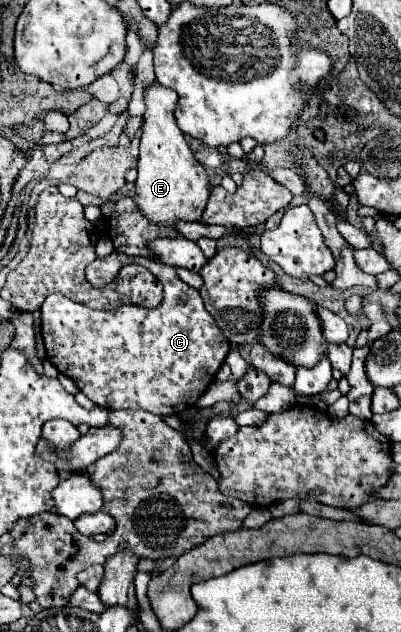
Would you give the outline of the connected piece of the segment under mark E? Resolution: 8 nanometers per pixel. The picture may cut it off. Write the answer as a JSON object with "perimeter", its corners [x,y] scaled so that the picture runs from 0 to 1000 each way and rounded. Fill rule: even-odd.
{"perimeter":[[[372,133],[362,136],[357,146],[362,158],[362,180],[357,180],[354,212],[347,228],[347,259],[342,259],[342,288],[337,288],[337,320],[352,326],[357,339],[372,339],[382,351],[406,351],[406,354],[431,354],[436,348],[471,348],[491,351],[511,332],[511,320],[521,313],[521,285],[506,269],[506,263],[486,253],[476,234],[461,225],[461,212],[441,203],[436,196],[436,165],[441,165],[441,146],[426,139],[411,139],[406,133]]]}

